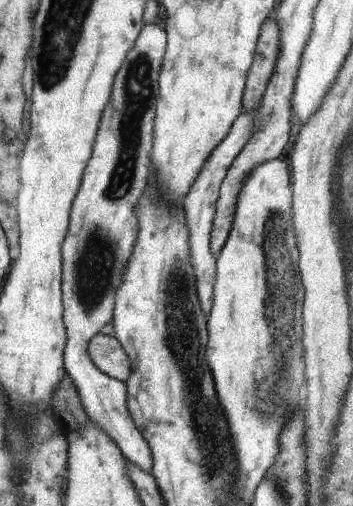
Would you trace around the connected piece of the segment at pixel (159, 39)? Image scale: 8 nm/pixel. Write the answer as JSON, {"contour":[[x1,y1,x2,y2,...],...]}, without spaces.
{"contour":[[156,23,144,25,135,47,116,75,93,155,71,210,69,233,62,250,62,289,68,335,63,361,67,363,69,379,77,387,88,418,112,437,129,463,145,473,152,472,152,451,128,412,126,383,97,369,90,358,88,345,105,326,113,322,115,298,123,283,122,273,138,238,137,206,151,177,149,156,154,136,159,74,165,52,164,29]]}

